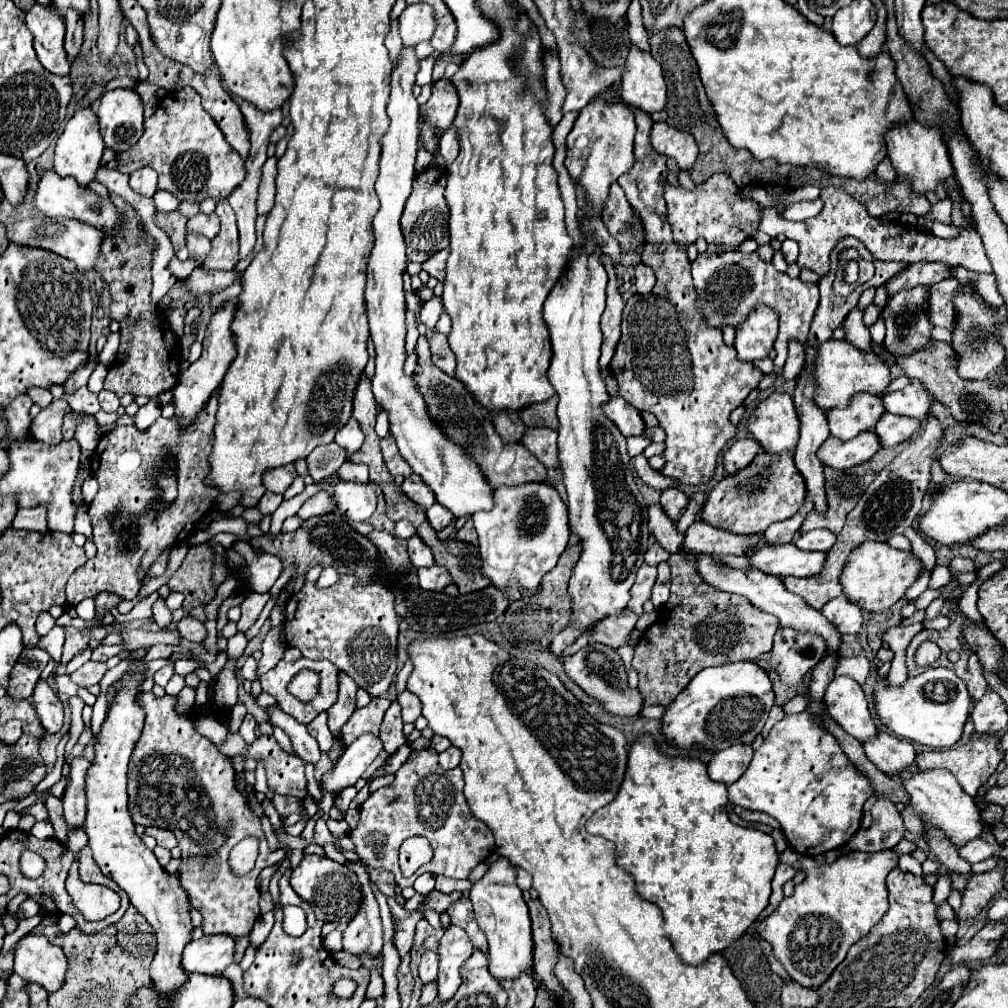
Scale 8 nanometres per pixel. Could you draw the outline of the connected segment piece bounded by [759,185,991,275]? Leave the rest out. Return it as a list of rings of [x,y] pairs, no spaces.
[[[833,185],[823,187],[821,201],[823,201],[823,211],[817,217],[811,217],[807,221],[785,221],[785,219],[777,217],[775,207],[763,207],[761,221],[759,221],[759,231],[767,233],[771,237],[777,237],[783,233],[789,239],[795,239],[799,243],[799,259],[797,259],[799,267],[809,267],[817,275],[827,273],[829,253],[835,247],[835,243],[845,235],[853,235],[859,241],[863,241],[867,245],[867,249],[873,253],[873,257],[877,257],[881,261],[907,261],[907,263],[941,261],[947,265],[963,265],[965,269],[975,271],[975,273],[991,273],[991,265],[989,265],[989,259],[985,255],[981,237],[973,229],[963,229],[953,239],[941,239],[929,231],[911,229],[911,227],[897,223],[897,221],[893,221],[887,227],[887,225],[883,225],[881,219],[869,217],[867,209],[857,199],[853,199],[843,189],[837,189]]]

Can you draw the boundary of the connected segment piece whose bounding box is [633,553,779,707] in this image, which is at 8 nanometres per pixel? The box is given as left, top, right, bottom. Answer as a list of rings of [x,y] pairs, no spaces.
[[[675,553],[667,561],[671,565],[671,597],[657,611],[657,621],[641,635],[635,645],[633,667],[639,671],[639,693],[643,693],[643,705],[669,705],[687,687],[687,683],[705,667],[725,665],[733,661],[753,661],[759,655],[771,651],[773,637],[779,629],[779,619],[771,613],[755,609],[751,601],[735,593],[723,593],[699,577],[696,561],[689,554]]]

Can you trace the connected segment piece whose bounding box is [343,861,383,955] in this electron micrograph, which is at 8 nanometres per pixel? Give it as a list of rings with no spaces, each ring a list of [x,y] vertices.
[[[347,861],[345,865],[357,873],[359,883],[363,885],[363,905],[343,931],[343,951],[353,953],[353,955],[355,953],[379,955],[381,947],[383,947],[383,941],[381,941],[383,929],[381,929],[379,905],[369,887],[369,875],[359,861]]]

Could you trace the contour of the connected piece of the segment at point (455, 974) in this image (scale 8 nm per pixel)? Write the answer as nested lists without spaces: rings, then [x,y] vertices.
[[[449,925],[449,929],[445,931],[441,943],[439,943],[439,997],[441,1001],[447,1001],[455,995],[455,991],[461,985],[461,965],[463,961],[467,961],[467,957],[471,957],[473,953],[473,945],[467,937],[467,933],[457,927],[457,925]]]

